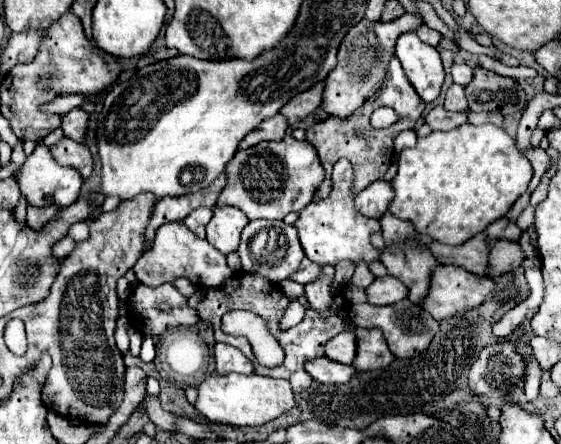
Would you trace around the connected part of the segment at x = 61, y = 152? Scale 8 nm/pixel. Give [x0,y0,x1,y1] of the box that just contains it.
[50,137,94,179]

